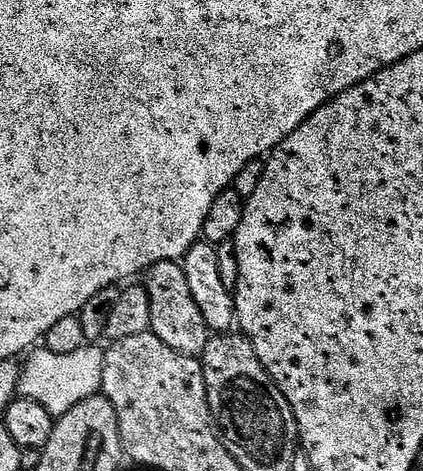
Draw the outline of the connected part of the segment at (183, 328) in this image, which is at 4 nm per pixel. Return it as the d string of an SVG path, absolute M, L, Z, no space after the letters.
M177 260L156 262L145 272L144 286L150 299L150 331L175 352L192 358L201 358L212 332L206 325L202 311L194 302L183 264Z

